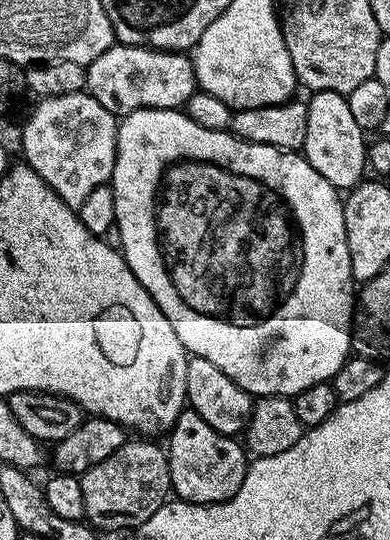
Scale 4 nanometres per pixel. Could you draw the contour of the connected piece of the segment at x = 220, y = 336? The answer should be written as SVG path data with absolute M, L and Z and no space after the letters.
M181 109L137 110L125 115L118 123L118 147L112 179L116 196L116 234L122 237L120 253L128 268L144 284L152 300L164 312L168 324L176 328L180 344L195 358L212 360L224 376L228 376L240 388L252 396L280 394L293 396L312 388L312 384L330 382L340 372L346 359L352 354L352 319L356 313L356 283L350 276L348 240L344 228L343 199L301 153L272 148L268 144L252 144L238 138L229 130L212 132L196 124Z

